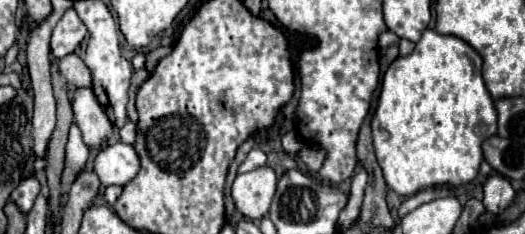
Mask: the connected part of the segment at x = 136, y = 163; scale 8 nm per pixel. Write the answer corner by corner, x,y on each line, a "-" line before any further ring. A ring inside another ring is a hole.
116,142
96,152
94,168
102,186
112,186
112,184
124,186
136,176
140,168
140,160
130,144

